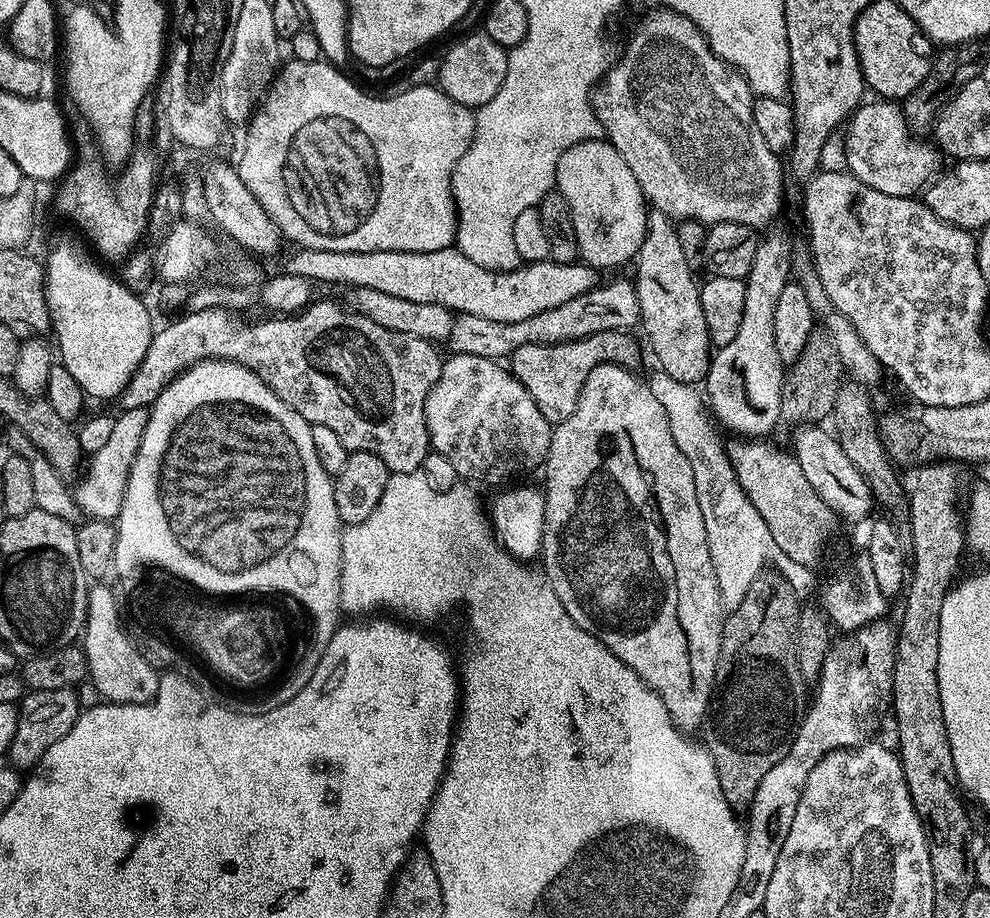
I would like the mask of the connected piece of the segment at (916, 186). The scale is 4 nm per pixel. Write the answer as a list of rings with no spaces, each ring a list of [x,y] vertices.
[[[883,98],[875,102],[877,104],[861,103],[843,129],[847,171],[858,178],[858,182],[882,190],[882,194],[915,197],[941,171],[942,153],[935,143],[928,141],[927,144],[911,136],[913,133],[899,103]]]

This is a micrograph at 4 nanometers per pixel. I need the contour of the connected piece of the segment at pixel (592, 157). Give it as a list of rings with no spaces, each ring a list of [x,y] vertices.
[[[607,139],[583,140],[562,154],[556,163],[555,191],[572,212],[579,259],[591,268],[605,270],[635,261],[646,236],[650,205],[638,186],[626,158]]]

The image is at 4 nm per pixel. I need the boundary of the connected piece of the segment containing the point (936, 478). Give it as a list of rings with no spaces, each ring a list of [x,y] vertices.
[[[933,462],[917,467],[908,492],[913,554],[910,557],[910,583],[906,588],[908,597],[904,600],[904,617],[896,632],[890,701],[898,732],[896,750],[903,776],[912,802],[918,804],[924,800],[926,774],[942,778],[942,770],[953,770],[953,755],[950,754],[949,734],[938,690],[938,626],[942,602],[957,579],[956,567],[960,564],[960,555],[966,552],[962,496],[960,500],[964,472],[960,468],[963,467],[956,462]]]

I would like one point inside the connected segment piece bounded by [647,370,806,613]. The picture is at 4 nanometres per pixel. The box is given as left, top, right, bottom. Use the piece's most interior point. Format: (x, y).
(741, 546)

